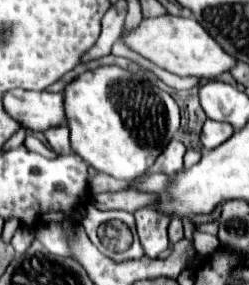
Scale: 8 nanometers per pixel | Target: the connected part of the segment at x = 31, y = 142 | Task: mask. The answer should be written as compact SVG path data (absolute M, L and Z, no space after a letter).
M27 134L27 138L25 138L25 146L27 146L29 150L35 150L35 152L47 156L47 158L53 158L53 152L51 152L45 144L41 144L35 136L31 136L31 134Z

